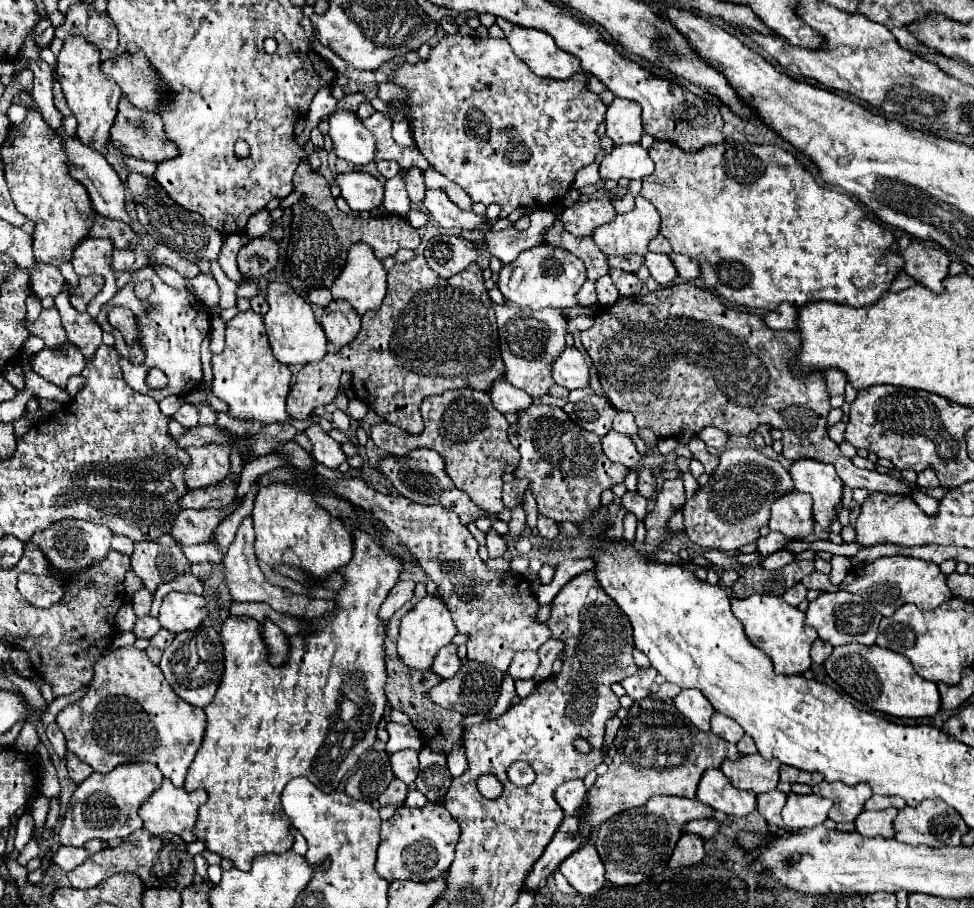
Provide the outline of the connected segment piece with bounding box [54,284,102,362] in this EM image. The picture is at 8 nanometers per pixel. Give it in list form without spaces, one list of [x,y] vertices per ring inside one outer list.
[[[68,284],[64,286],[64,292],[58,294],[56,300],[56,308],[60,312],[62,318],[62,326],[66,330],[66,336],[72,344],[76,344],[82,354],[86,356],[86,360],[90,362],[96,348],[102,344],[102,328],[88,316],[88,314],[80,314],[72,308],[70,300],[68,300]]]

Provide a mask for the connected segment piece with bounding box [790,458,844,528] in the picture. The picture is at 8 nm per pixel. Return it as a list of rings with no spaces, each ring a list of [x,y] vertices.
[[[796,460],[790,468],[796,490],[806,492],[814,500],[814,518],[822,528],[830,528],[838,504],[842,504],[844,484],[830,464],[818,460]]]

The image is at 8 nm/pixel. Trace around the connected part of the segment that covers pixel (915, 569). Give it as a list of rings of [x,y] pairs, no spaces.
[[[908,556],[878,558],[868,566],[852,568],[844,578],[844,582],[840,584],[840,590],[860,594],[882,616],[892,616],[902,604],[908,604],[908,602],[916,604],[922,610],[934,610],[952,598],[952,592],[946,586],[946,574],[942,574],[936,564],[924,562],[918,558],[908,558]]]

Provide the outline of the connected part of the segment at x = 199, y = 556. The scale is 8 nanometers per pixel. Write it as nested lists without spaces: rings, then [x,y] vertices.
[[[222,542],[218,546],[210,546],[210,544],[196,544],[196,546],[184,546],[184,554],[188,558],[190,564],[194,562],[212,562],[212,564],[220,564],[222,554],[226,552],[226,548],[222,546]]]

